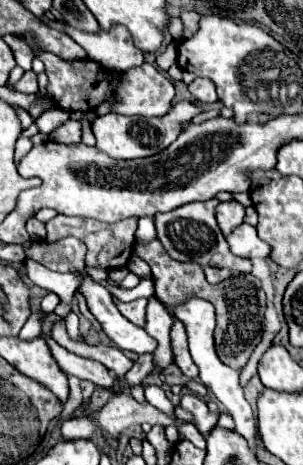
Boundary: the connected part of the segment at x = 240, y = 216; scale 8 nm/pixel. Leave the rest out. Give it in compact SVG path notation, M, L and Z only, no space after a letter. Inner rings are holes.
M236 200L222 202L216 208L216 220L224 236L228 236L234 230L234 226L240 226L244 222L244 206Z

